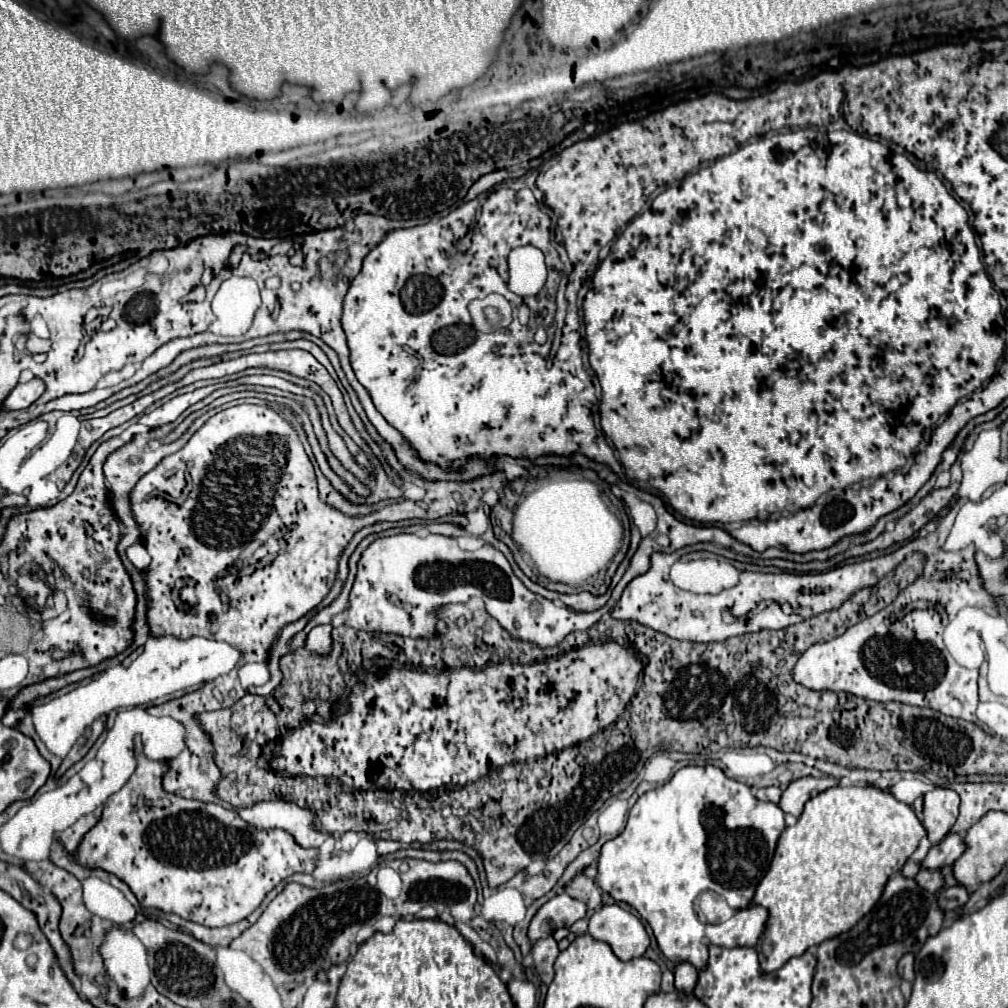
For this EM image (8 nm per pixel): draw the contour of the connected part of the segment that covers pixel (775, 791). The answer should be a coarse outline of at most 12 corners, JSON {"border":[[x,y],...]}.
{"border":[[780,787],[758,789],[756,797],[770,803],[780,803]]}

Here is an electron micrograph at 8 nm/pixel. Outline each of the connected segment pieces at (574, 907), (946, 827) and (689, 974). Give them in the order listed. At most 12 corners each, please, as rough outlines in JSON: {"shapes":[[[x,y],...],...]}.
{"shapes":[[[556,895],[534,915],[528,937],[538,941],[586,917],[586,905]],[[934,787],[924,797],[924,827],[932,845],[958,819],[960,797]],[[690,963],[676,965],[678,991],[690,993],[698,971]]]}

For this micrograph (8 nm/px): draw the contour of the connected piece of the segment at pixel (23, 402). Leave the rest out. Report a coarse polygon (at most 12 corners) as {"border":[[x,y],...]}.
{"border":[[40,379],[18,383],[4,409],[28,409],[44,393]]}

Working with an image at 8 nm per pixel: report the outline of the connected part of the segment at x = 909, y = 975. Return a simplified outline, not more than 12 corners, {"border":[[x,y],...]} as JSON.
{"border":[[906,953],[898,963],[898,975],[914,981],[914,955]]}

